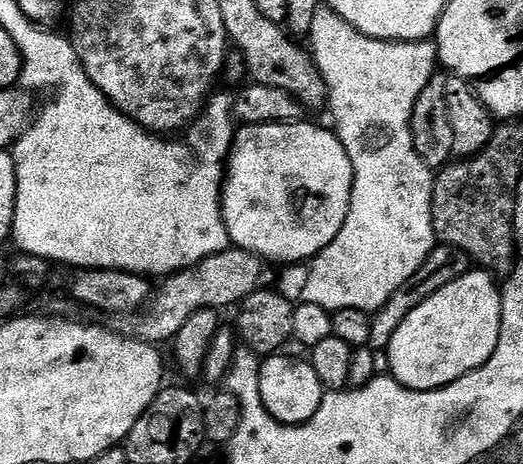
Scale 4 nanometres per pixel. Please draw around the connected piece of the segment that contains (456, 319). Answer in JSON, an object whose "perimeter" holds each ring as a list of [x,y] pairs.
{"perimeter":[[[472,270],[461,278],[449,282],[449,286],[441,286],[437,294],[425,298],[405,322],[393,334],[393,342],[385,350],[390,375],[399,384],[412,388],[414,392],[432,392],[438,388],[457,382],[457,378],[465,378],[465,374],[475,372],[489,358],[493,358],[493,350],[497,350],[497,342],[501,338],[501,310],[503,309],[503,293],[500,285],[495,285],[496,277],[490,272]]]}

